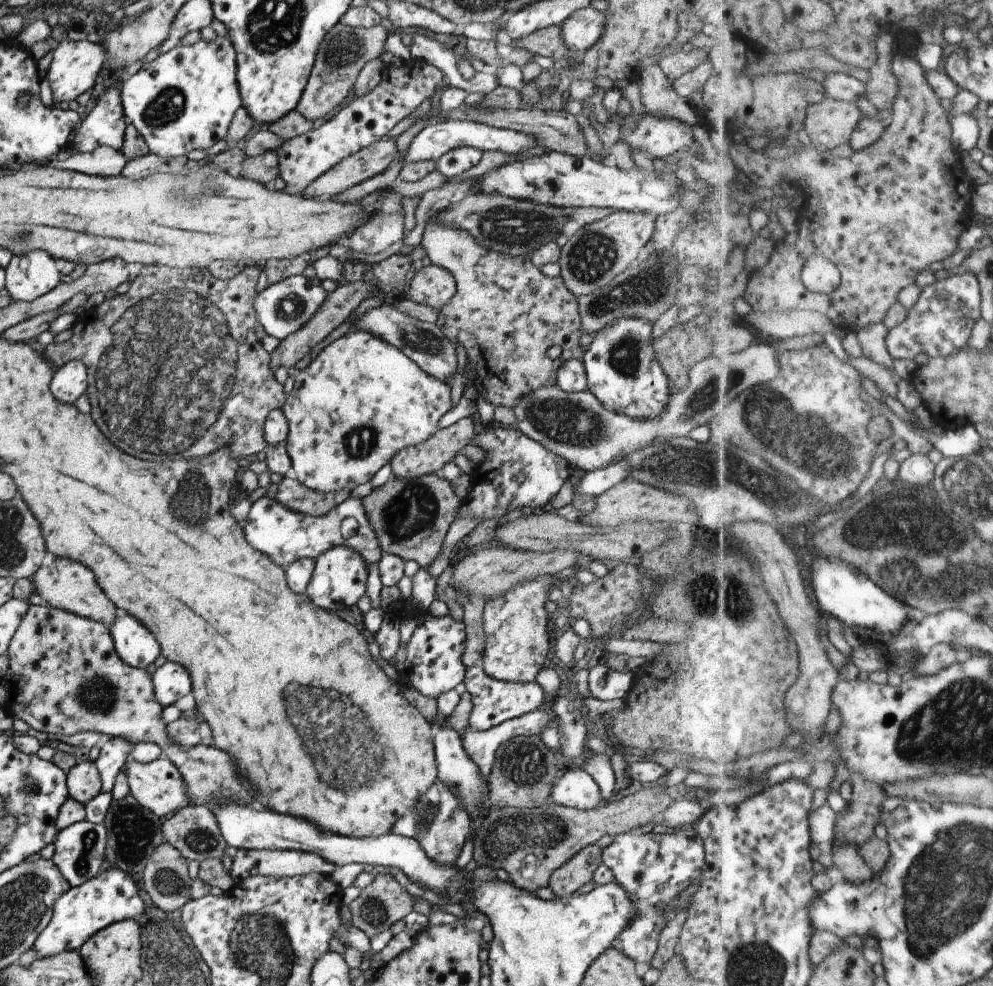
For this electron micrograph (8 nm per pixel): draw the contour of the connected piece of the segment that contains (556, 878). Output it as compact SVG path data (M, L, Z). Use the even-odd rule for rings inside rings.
M596 843L585 846L560 868L557 868L549 878L549 888L556 897L569 897L592 880L594 871L603 864L603 850Z

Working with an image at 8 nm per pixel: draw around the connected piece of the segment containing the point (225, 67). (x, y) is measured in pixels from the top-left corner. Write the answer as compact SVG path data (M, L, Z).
M217 36L214 40L205 41L200 39L196 44L191 45L176 45L169 51L162 54L156 54L150 56L145 60L140 70L132 76L125 76L120 86L121 89L121 101L122 108L125 114L126 120L129 124L134 125L138 132L143 136L143 139L148 145L149 152L157 154L163 158L169 159L170 157L179 157L187 155L192 150L208 150L211 146L214 146L218 140L225 140L228 127L230 126L232 117L236 114L238 108L242 106L240 98L238 81L237 81L237 54L231 40L227 37Z

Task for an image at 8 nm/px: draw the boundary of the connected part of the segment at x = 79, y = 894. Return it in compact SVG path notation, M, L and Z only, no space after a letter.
M102 868L98 875L89 878L78 886L71 886L58 898L53 906L51 921L34 941L33 949L37 954L37 959L49 959L50 957L58 956L62 951L78 951L86 940L103 928L126 919L136 920L144 912L144 906L145 904L140 898L140 894L138 894L135 880L127 872L119 868Z

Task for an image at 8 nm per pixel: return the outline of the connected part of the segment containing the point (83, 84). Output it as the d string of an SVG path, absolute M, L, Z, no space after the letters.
M68 38L59 43L58 48L53 52L53 60L47 70L48 82L53 92L54 100L74 100L88 88L94 87L94 82L106 62L107 49L104 47L104 42L95 43L88 41L70 41Z

